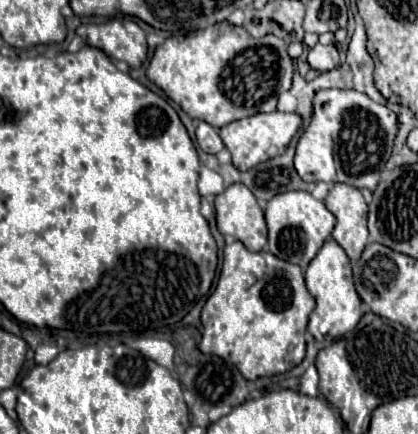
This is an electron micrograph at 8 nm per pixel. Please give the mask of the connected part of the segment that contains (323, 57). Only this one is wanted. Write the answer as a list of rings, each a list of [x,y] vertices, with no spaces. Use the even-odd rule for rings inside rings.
[[[316,44],[310,54],[308,54],[308,62],[314,70],[318,72],[326,72],[338,66],[338,50],[336,46],[324,46],[324,44]]]

